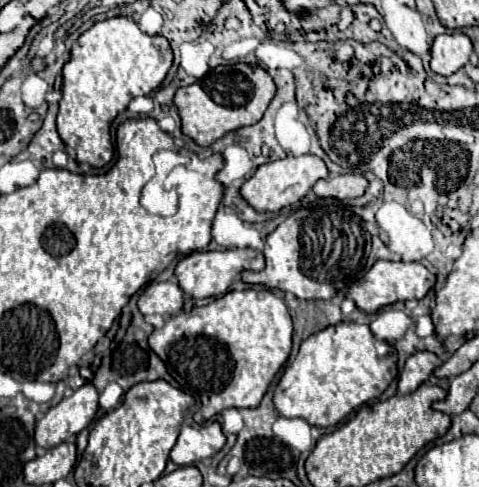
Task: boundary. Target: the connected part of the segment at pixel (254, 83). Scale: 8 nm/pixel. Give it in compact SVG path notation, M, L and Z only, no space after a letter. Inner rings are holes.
M237 62L217 66L195 84L179 88L175 94L175 104L179 108L183 134L193 138L199 146L211 146L227 132L259 122L273 96L275 82L261 66Z

